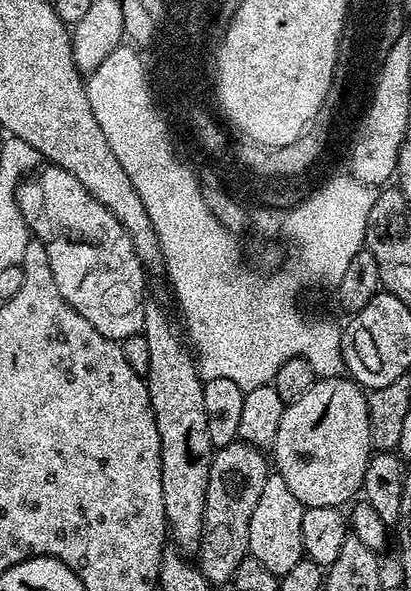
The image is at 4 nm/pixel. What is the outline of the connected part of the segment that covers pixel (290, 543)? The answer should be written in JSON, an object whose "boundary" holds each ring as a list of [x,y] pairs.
{"boundary":[[[275,471],[269,472],[266,487],[262,487],[262,496],[254,507],[254,515],[250,515],[250,543],[248,544],[250,556],[258,559],[258,563],[262,563],[262,567],[266,567],[266,571],[283,575],[286,571],[290,571],[290,567],[294,567],[294,563],[305,560],[306,556],[302,543],[302,517],[304,511],[304,505],[298,503],[298,499],[294,499],[290,487],[286,487],[286,479],[282,479],[279,473]]]}

